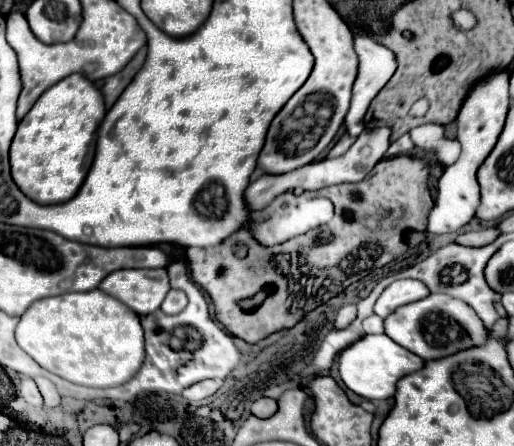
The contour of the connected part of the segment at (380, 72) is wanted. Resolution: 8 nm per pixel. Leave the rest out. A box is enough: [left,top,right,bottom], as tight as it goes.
[346,34,396,136]

